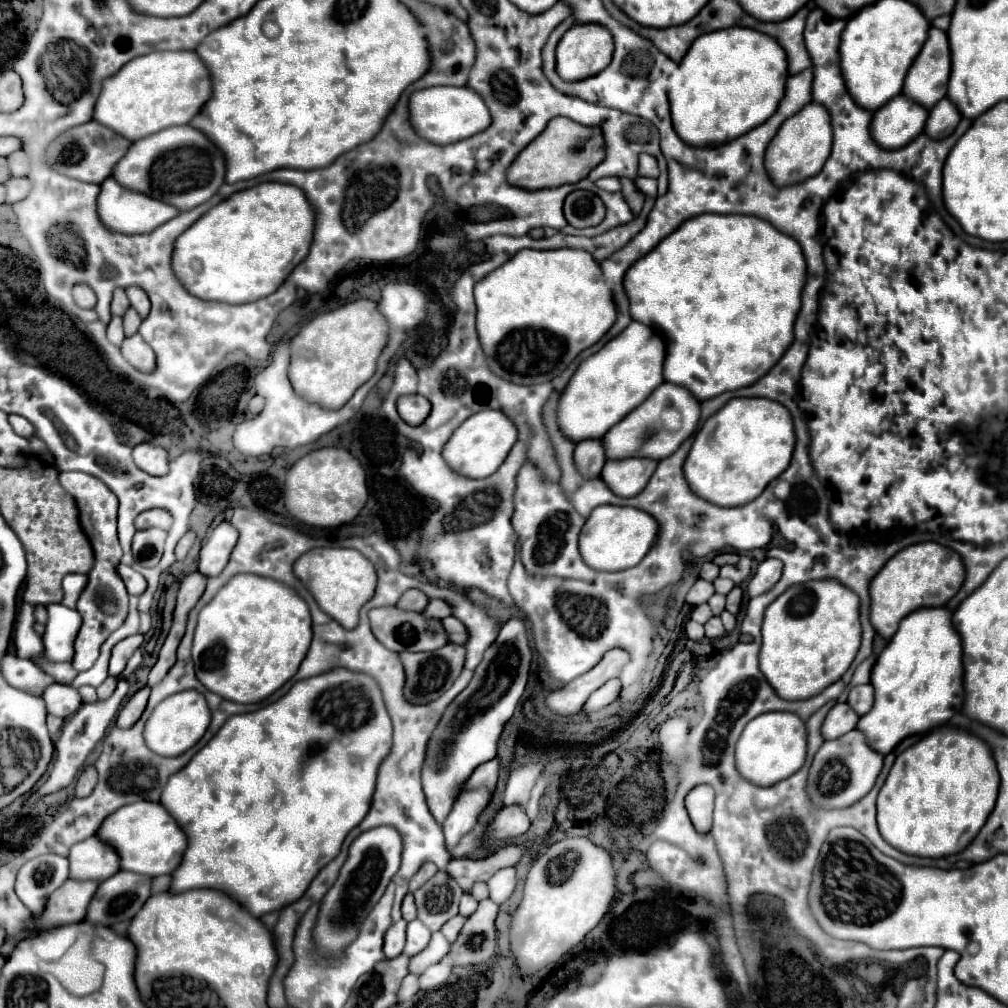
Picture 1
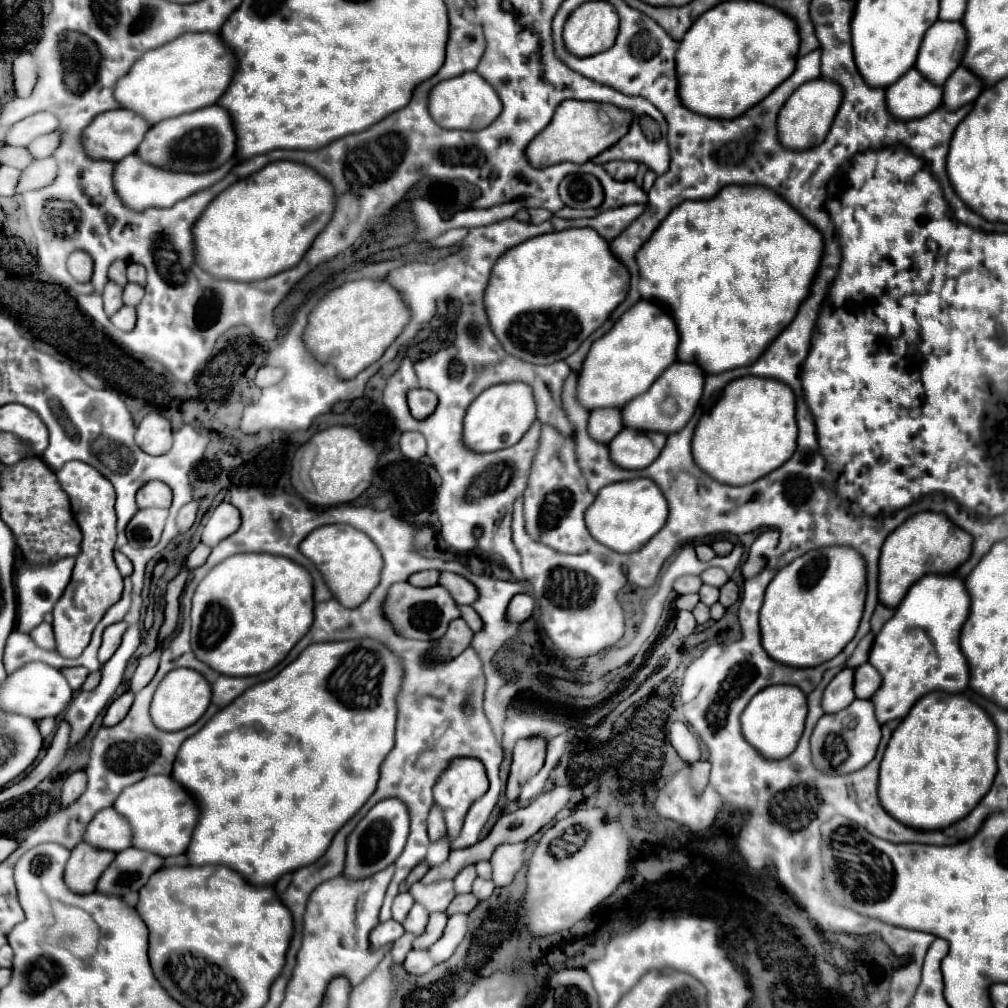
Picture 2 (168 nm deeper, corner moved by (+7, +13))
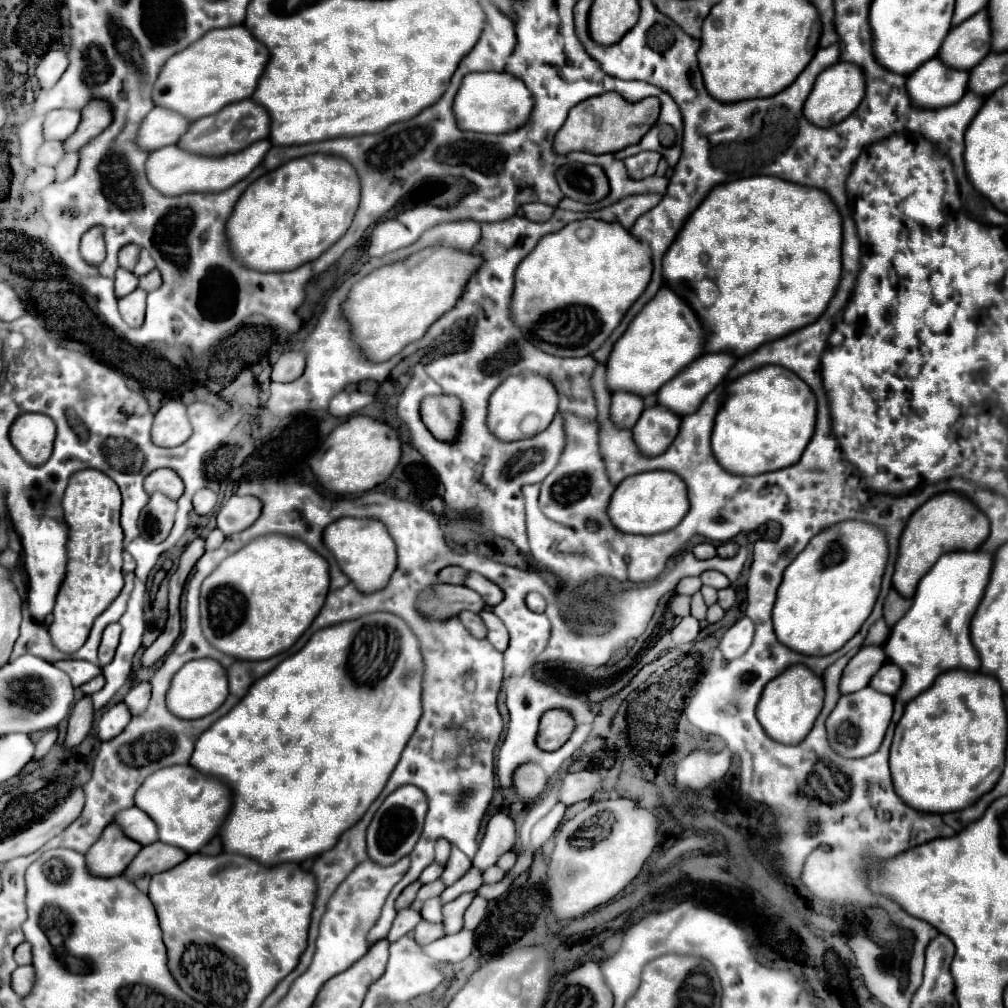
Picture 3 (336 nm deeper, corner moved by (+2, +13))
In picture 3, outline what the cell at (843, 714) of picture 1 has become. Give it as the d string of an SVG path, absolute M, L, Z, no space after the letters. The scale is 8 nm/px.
M863 646L843 670L839 692L853 694L863 690L869 684L869 678L883 666L883 662L885 662L883 646Z

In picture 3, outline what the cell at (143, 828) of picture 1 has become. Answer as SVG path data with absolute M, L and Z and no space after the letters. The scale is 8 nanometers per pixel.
M171 766L157 770L141 784L135 794L135 806L153 818L163 844L177 846L193 854L217 834L231 808L231 792L223 782L207 778L191 766Z

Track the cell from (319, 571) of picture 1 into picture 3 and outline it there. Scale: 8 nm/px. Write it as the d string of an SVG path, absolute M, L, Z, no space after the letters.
M343 518L329 524L323 532L323 544L335 556L341 572L363 594L371 594L387 586L397 564L395 546L393 540L389 538L389 532L385 530L385 526L381 526L381 522L369 518Z

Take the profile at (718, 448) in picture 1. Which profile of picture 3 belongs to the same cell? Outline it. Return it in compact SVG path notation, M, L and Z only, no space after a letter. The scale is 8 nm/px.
M763 366L739 376L727 386L727 400L719 410L711 434L717 462L731 474L757 476L795 464L815 430L815 398L797 374L779 366Z

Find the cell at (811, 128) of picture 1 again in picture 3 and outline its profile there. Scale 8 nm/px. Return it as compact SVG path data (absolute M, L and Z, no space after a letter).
M837 62L817 76L811 94L803 104L803 116L811 120L811 124L827 128L831 124L839 124L841 120L845 120L859 106L863 96L865 96L865 78L861 74L861 68L849 62Z

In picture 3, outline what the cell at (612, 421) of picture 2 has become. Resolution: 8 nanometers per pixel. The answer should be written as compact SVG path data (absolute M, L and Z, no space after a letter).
M615 392L611 398L611 420L621 430L635 426L643 412L643 398L629 392Z

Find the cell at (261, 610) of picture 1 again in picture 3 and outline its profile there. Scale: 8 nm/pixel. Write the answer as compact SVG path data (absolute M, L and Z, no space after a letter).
M269 534L265 538L255 538L253 542L249 542L249 546L245 546L241 552L235 552L231 556L227 556L203 582L201 586L201 628L203 628L203 634L207 638L207 642L217 648L219 652L227 654L227 656L233 656L237 660L245 660L245 662L257 662L257 660L267 660L267 658L273 658L285 650L289 650L297 640L299 636L311 626L313 618L319 614L323 602L325 602L325 596L327 596L327 588L329 588L329 564L325 562L325 558L321 558L317 552L313 552L311 548L305 546L305 542L301 540L295 540L295 538L287 538L287 536L281 536L281 534Z

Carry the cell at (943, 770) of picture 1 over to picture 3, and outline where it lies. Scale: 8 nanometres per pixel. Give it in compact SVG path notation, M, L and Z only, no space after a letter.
M949 672L905 706L905 714L895 728L891 746L891 778L895 794L913 810L927 814L949 814L973 806L983 794L993 790L1003 766L1007 748L1007 714L1001 686L985 674Z

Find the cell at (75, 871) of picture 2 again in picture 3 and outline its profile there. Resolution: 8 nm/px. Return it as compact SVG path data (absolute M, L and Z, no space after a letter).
M109 824L85 854L87 870L99 878L119 876L121 870L125 870L125 864L129 864L129 858L137 854L137 850L141 850L137 842L125 838L117 826Z

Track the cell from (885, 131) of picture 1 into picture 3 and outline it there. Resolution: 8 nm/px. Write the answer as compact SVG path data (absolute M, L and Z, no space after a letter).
M931 58L907 76L905 86L915 108L937 110L961 100L961 96L967 92L967 76L967 72L945 68L939 58Z

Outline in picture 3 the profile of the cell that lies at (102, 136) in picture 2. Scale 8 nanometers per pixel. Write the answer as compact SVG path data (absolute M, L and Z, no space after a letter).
M153 108L139 124L135 144L141 150L157 150L163 146L169 146L177 142L181 136L181 130L189 126L187 118L181 118L179 114L173 114L169 110Z

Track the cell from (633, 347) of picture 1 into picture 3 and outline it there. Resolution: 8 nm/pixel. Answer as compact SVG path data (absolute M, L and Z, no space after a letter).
M663 286L655 298L649 300L645 308L633 318L625 334L615 342L605 364L607 390L625 390L629 394L639 394L641 398L655 394L679 370L701 356L703 340L705 330L695 312L671 288Z

